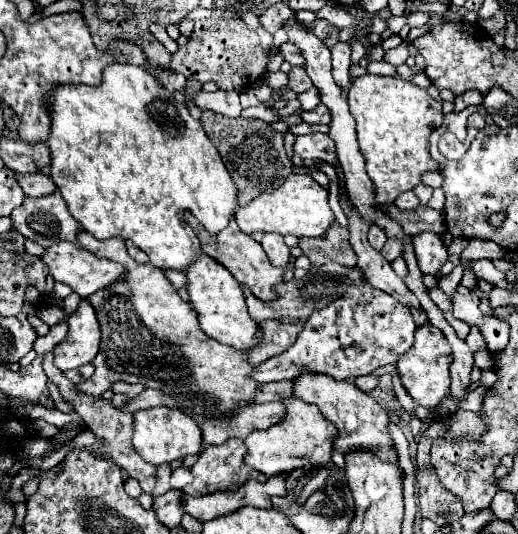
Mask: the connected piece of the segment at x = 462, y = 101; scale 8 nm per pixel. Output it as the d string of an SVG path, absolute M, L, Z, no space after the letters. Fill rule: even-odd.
M467 90L467 92L463 92L463 94L459 94L457 98L455 98L455 112L461 112L463 108L467 108L467 106L471 106L471 104L481 104L483 102L483 94L481 92L477 92L477 90Z

